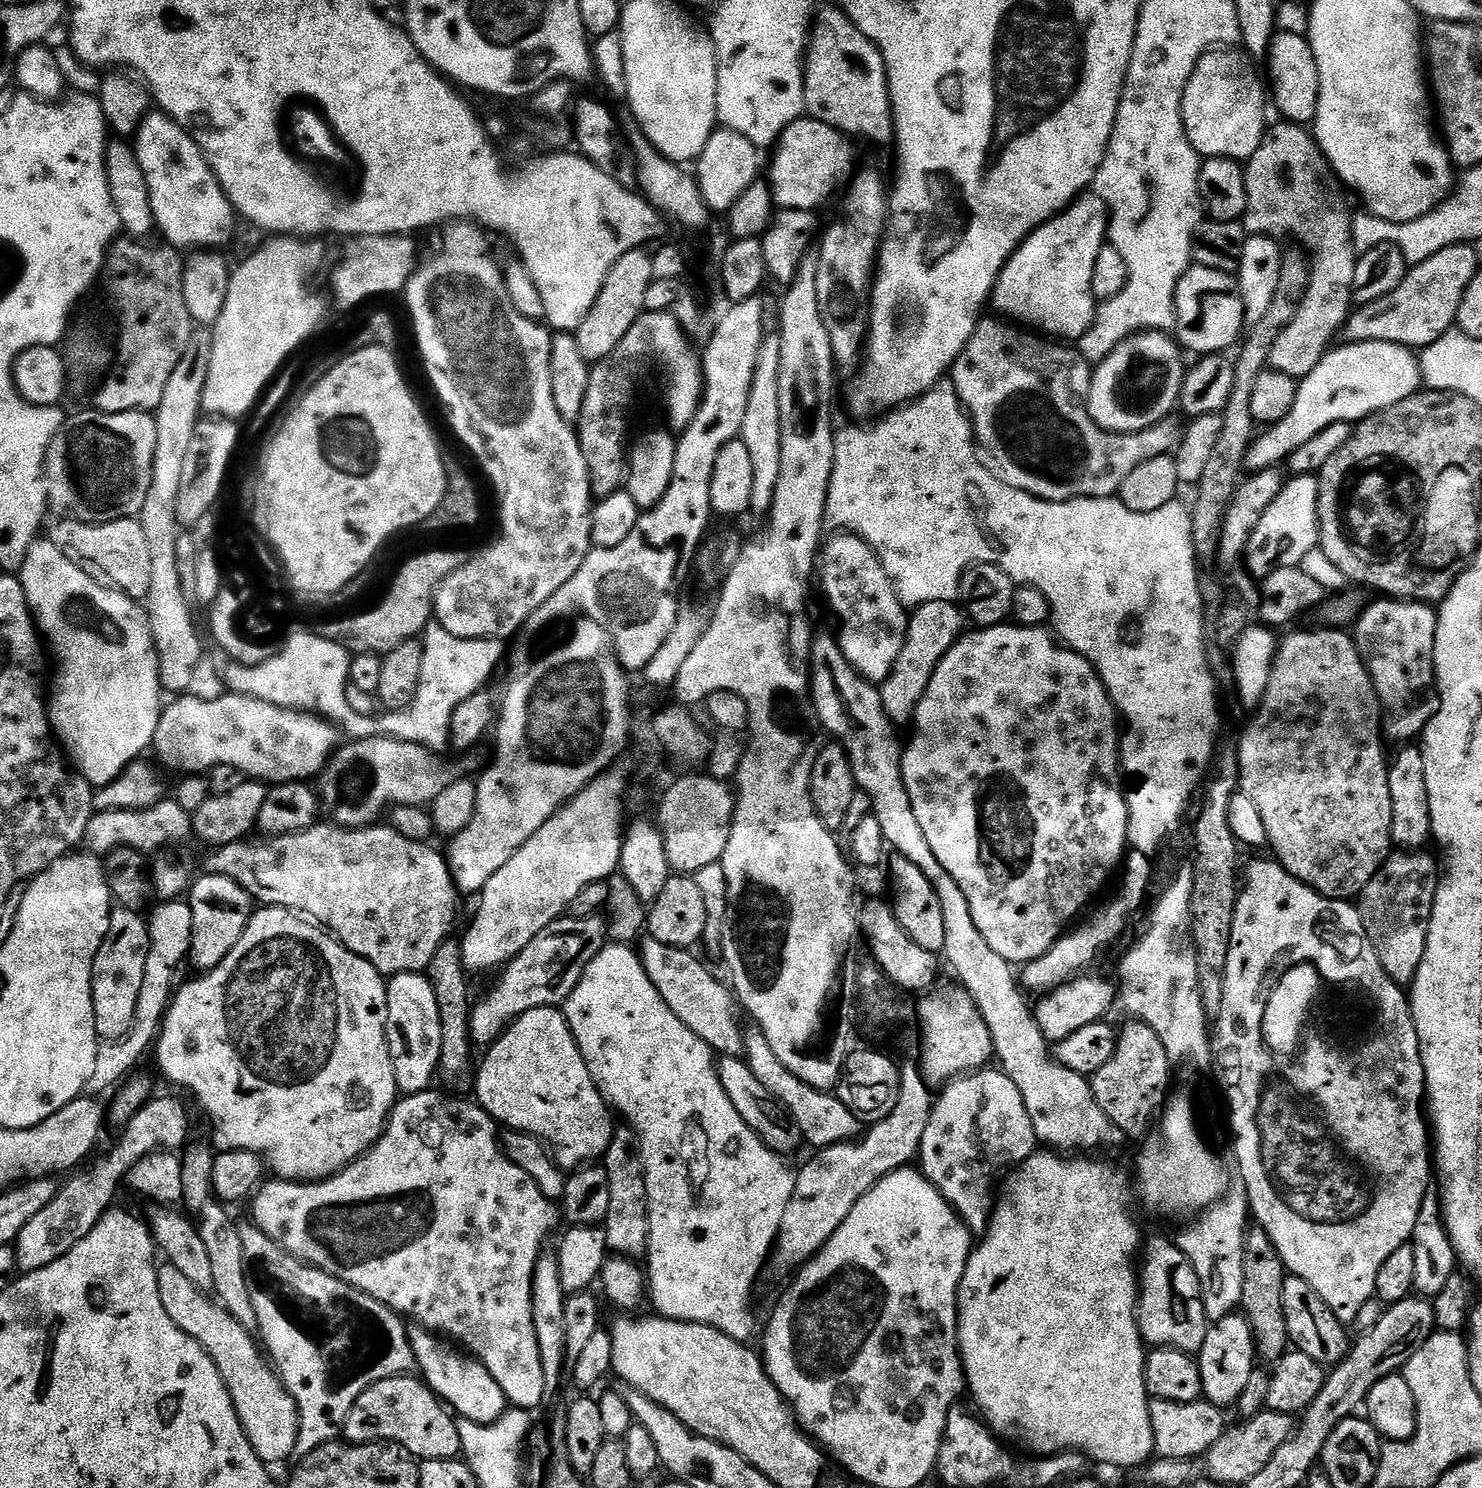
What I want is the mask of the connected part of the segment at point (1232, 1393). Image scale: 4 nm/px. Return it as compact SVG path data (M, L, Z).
M1233 1314L1215 1321L1208 1329L1206 1342L1202 1342L1198 1363L1202 1374L1203 1399L1221 1410L1232 1408L1246 1389L1250 1374L1258 1366L1256 1343L1248 1319L1242 1314Z

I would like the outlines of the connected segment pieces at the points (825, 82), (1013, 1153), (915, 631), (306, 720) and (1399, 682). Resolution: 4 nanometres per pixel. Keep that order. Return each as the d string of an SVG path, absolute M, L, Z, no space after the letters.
M835 3L815 9L810 39L804 58L804 111L813 120L826 122L826 126L837 128L849 138L861 136L872 144L893 143L896 134L896 121L892 119L892 99L888 89L888 75L882 54L854 22L850 22L848 15L837 8Z
M988 1066L978 1072L957 1076L935 1097L918 1153L919 1171L939 1190L942 1198L946 1198L948 1205L960 1215L973 1234L983 1234L988 1230L994 1211L994 1193L1001 1177L1030 1158L1038 1148L1034 1126L1030 1122L1030 1114L1026 1114L1026 1102L1022 1102L1018 1086L1014 1086L1002 1070L993 1068Z
M953 601L926 602L907 617L902 650L890 670L890 674L879 685L882 706L897 726L911 725L916 718L916 707L930 686L930 678L942 662L944 655L952 649L966 628L966 617Z
M227 693L220 699L202 700L189 694L177 697L161 711L158 728L152 739L152 750L170 770L181 775L203 775L220 765L232 766L247 779L269 785L307 781L317 777L339 745L339 729L315 713L274 706L252 696Z
M1380 598L1377 604L1369 603L1365 607L1364 611L1360 613L1358 619L1355 621L1354 629L1354 639L1356 642L1356 648L1360 651L1360 656L1364 660L1364 665L1366 670L1370 674L1370 678L1374 682L1376 687L1376 699L1382 705L1383 711L1384 708L1388 713L1383 713L1382 716L1382 732L1385 737L1388 736L1392 740L1404 740L1400 742L1412 742L1417 739L1423 733L1424 727L1428 724L1428 718L1430 715L1429 709L1424 709L1428 704L1428 695L1433 695L1434 685L1436 682L1436 671L1434 670L1434 646L1436 645L1436 622L1438 619L1438 612L1433 605L1430 604L1421 604L1419 602L1409 602L1407 600L1393 600L1391 598Z

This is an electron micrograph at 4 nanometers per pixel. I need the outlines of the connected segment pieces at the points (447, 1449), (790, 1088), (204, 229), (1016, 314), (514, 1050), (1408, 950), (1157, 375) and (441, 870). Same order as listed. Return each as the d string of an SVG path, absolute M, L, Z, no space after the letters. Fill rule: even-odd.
M397 1375L376 1382L366 1390L354 1403L353 1409L346 1417L343 1439L349 1444L370 1444L377 1440L394 1442L421 1460L455 1460L461 1455L460 1435L456 1425L457 1417L446 1407L436 1393L428 1387L423 1379L415 1375Z
M755 1026L744 1028L744 1051L743 1059L747 1060L748 1068L774 1094L774 1098L792 1116L792 1121L800 1128L803 1143L813 1144L813 1149L828 1148L831 1144L842 1144L845 1140L855 1140L861 1135L862 1121L835 1094L819 1092L814 1086L802 1082L782 1062L778 1062L778 1054L770 1050L770 1042L766 1042L766 1034Z
M153 110L140 123L134 137L134 147L142 174L146 174L146 186L150 186L150 206L154 206L154 218L159 235L164 235L169 245L177 250L220 250L223 244L232 240L236 228L237 213L222 190L218 178L212 173L208 159L190 138L190 134L178 122L174 122L165 112Z
M1085 194L1068 205L1059 216L1048 220L1036 228L1020 243L1015 254L1004 264L996 287L992 289L991 307L996 307L1001 317L1027 326L1048 338L1060 342L1076 342L1086 334L1096 316L1098 301L1092 292L1094 282L1094 262L1098 262L1098 250L1102 250L1108 240L1108 208L1101 196Z
M559 1007L555 1008L535 1008L534 1010L526 1010L522 1015L516 1017L503 1032L500 1037L495 1040L487 1049L488 1052L484 1056L484 1061L479 1061L478 1067L475 1069L475 1087L474 1087L474 1100L479 1104L497 1125L503 1126L505 1129L513 1132L529 1132L532 1136L544 1143L547 1147L552 1160L562 1170L575 1170L588 1165L593 1162L599 1161L603 1157L604 1152L608 1149L610 1142L614 1135L614 1123L608 1117L610 1113L609 1105L606 1103L606 1097L596 1088L596 1084L592 1081L590 1070L586 1066L586 1062L582 1058L582 1054L578 1050L578 1042L574 1038L574 1034L570 1030L570 1026L566 1022L563 1011Z
M1400 850L1366 882L1358 897L1358 907L1366 939L1374 946L1382 970L1395 984L1411 985L1422 954L1426 954L1426 938L1430 930L1432 907L1438 883L1438 864L1424 850Z
M1135 332L1126 337L1092 373L1088 413L1097 426L1107 432L1141 432L1169 419L1177 411L1184 385L1183 355L1181 345L1168 332Z
M320 822L305 832L259 838L253 844L221 844L209 851L203 871L238 882L261 905L303 914L354 954L369 960L385 978L403 972L423 973L456 924L456 883L443 851L435 852L431 843L406 838L391 826L380 827L342 828Z

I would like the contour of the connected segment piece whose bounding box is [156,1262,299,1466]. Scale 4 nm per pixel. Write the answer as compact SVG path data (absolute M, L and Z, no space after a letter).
M161 1263L156 1273L158 1295L162 1298L166 1314L170 1314L170 1322L197 1340L218 1366L232 1395L246 1438L250 1438L250 1446L254 1446L254 1454L258 1454L263 1464L269 1466L292 1460L295 1442L298 1441L299 1410L295 1398L287 1392L269 1361L262 1355L261 1345L254 1339L253 1333L246 1331L224 1309L223 1304L194 1286L194 1282L190 1282L190 1278L185 1278L179 1270L174 1270L172 1264Z

